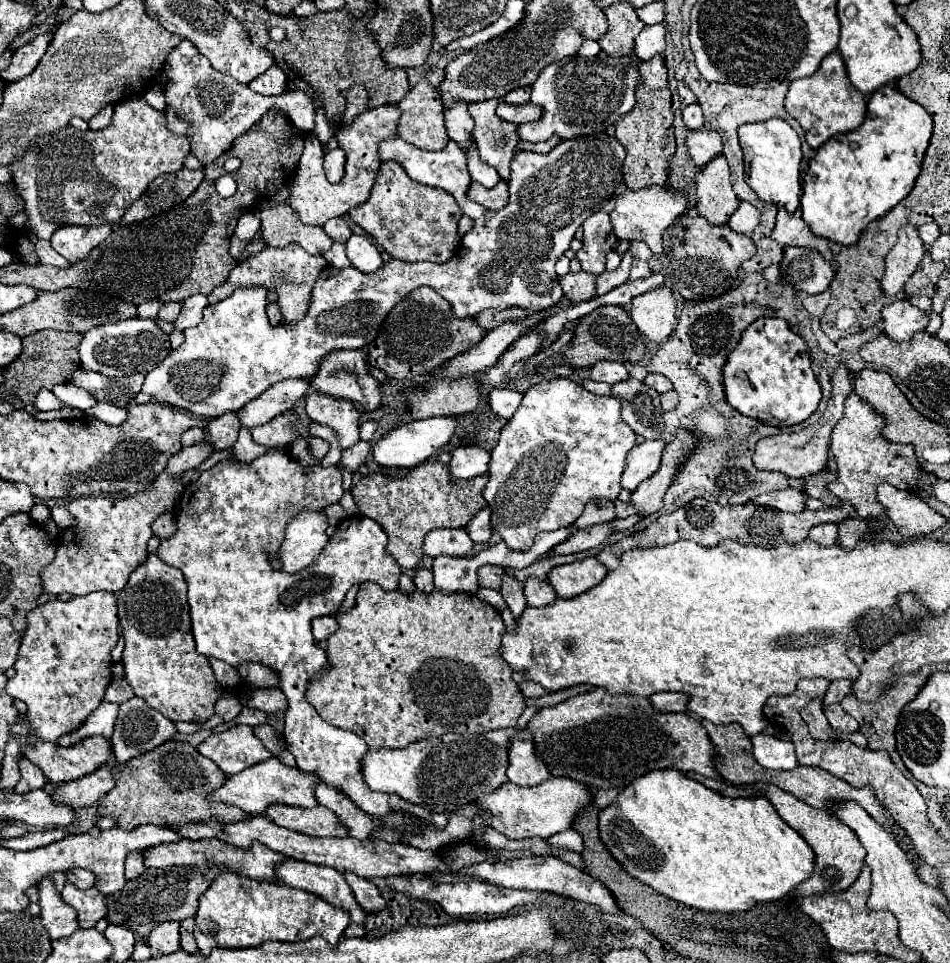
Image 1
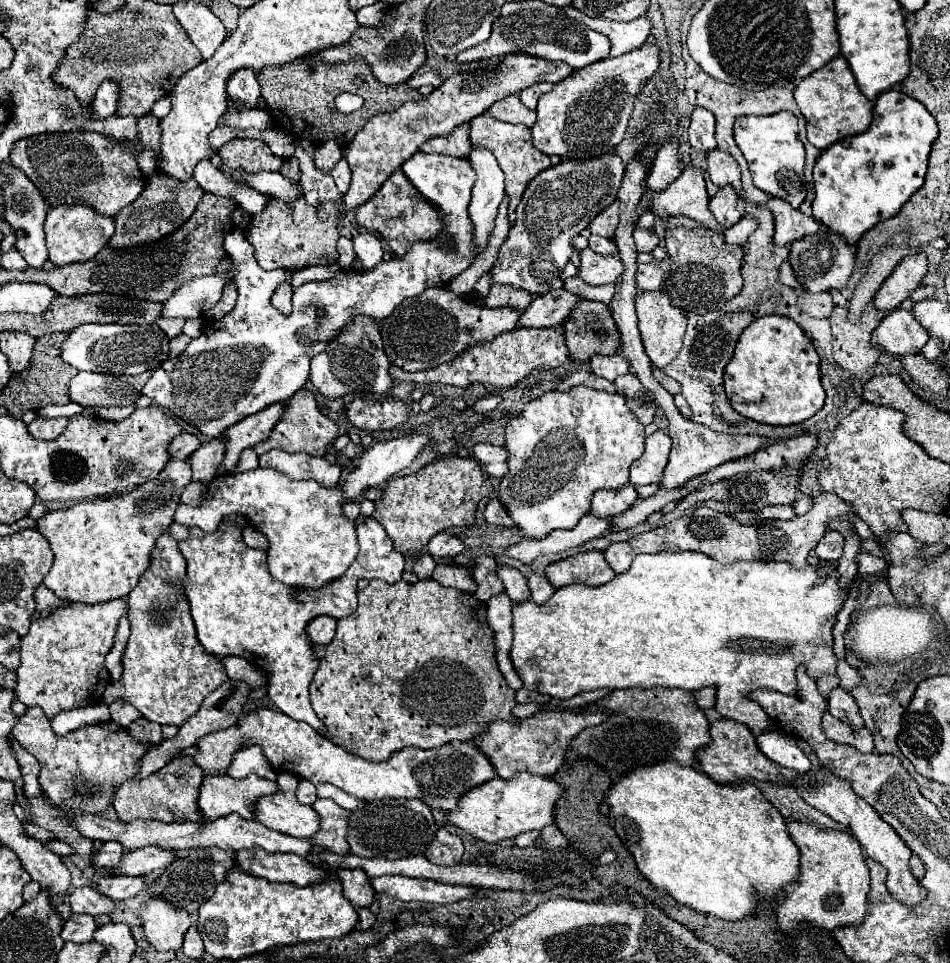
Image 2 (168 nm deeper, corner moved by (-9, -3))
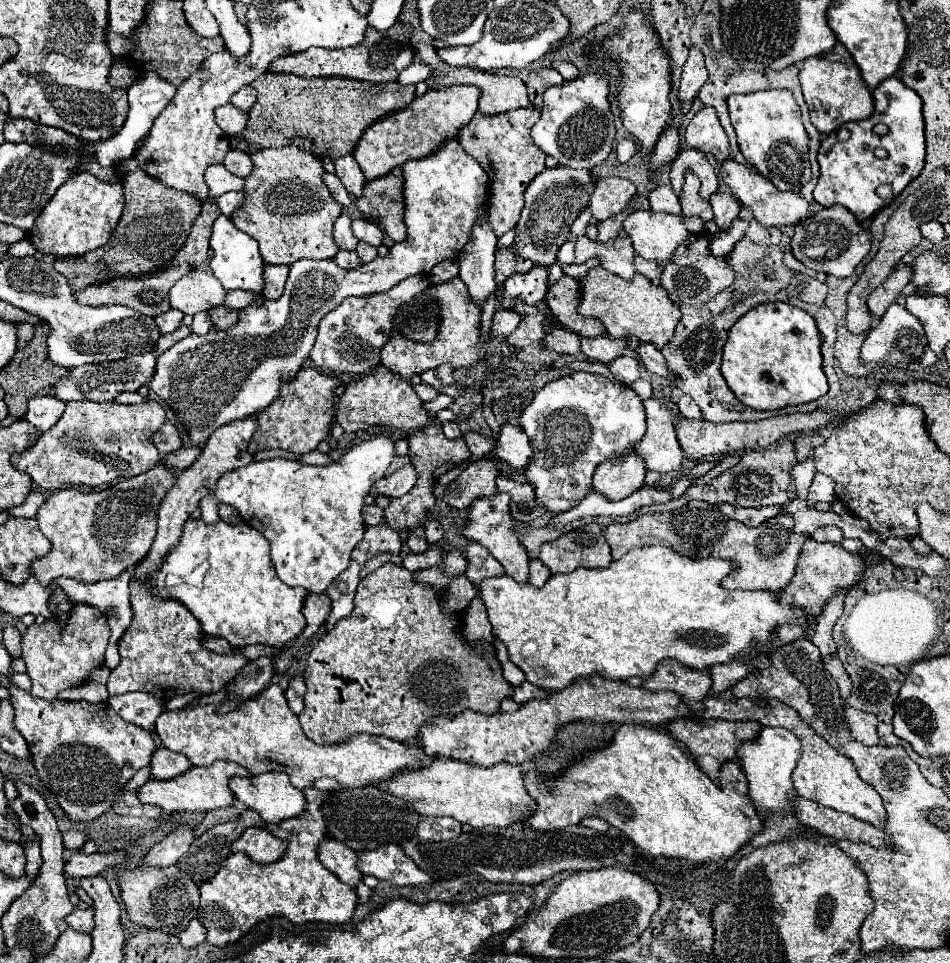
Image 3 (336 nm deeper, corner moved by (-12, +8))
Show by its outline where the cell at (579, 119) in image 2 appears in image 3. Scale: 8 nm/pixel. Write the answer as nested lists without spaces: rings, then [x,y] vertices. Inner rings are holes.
[[[596,69],[546,89],[540,119],[532,127],[532,139],[546,155],[556,157],[560,165],[572,169],[594,169],[610,155],[616,139],[616,127],[608,101],[608,77],[606,69]]]

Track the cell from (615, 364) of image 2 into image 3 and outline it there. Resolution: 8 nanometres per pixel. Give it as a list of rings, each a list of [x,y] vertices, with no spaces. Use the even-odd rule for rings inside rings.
[[[608,335],[596,337],[596,339],[582,337],[580,341],[582,341],[582,353],[588,359],[600,361],[604,365],[612,363],[616,357],[622,357],[626,349],[626,339],[610,339]]]

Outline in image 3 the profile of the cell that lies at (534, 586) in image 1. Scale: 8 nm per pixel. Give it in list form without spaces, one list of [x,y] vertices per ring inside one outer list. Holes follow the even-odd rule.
[[[530,559],[530,579],[528,583],[534,587],[542,587],[550,579],[550,569],[540,559]]]

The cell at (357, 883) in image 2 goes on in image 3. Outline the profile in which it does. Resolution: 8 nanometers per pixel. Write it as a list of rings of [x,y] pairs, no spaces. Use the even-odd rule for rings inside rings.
[[[326,839],[324,843],[320,843],[318,857],[324,867],[328,867],[340,881],[348,883],[350,887],[356,887],[364,877],[356,865],[358,853],[336,839]]]

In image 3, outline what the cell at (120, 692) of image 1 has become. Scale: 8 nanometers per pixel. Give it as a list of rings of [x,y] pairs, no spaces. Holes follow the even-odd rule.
[[[124,693],[118,697],[110,697],[108,703],[120,717],[150,731],[156,717],[164,711],[164,703],[148,693]]]

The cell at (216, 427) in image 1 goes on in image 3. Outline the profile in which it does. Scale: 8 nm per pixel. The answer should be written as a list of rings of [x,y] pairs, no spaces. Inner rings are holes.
[[[200,445],[182,447],[182,449],[174,451],[174,453],[164,455],[162,461],[164,461],[166,467],[170,467],[170,469],[180,469],[180,471],[182,471],[182,469],[186,469],[188,465],[192,465],[192,463],[198,459],[200,453],[202,453],[202,447],[200,447]]]

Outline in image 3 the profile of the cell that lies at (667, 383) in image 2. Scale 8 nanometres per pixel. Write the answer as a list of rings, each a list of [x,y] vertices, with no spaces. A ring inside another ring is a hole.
[[[642,343],[640,349],[638,349],[638,357],[640,361],[644,363],[644,367],[664,379],[672,379],[672,373],[670,369],[666,367],[666,361],[662,357],[662,353],[652,345],[652,343]]]

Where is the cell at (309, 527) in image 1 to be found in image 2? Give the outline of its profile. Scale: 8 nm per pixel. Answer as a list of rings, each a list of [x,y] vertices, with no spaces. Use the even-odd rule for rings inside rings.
[[[427,434],[375,442],[359,456],[353,472],[333,488],[319,486],[315,480],[291,480],[273,468],[255,468],[235,476],[215,478],[209,484],[203,504],[195,508],[181,504],[175,512],[175,522],[183,526],[197,526],[203,532],[215,532],[221,518],[229,514],[243,514],[247,524],[269,540],[269,572],[287,586],[317,590],[323,584],[341,578],[359,552],[355,520],[349,520],[343,514],[343,504],[355,500],[367,488],[387,484],[397,472],[411,466],[425,446],[429,446]]]

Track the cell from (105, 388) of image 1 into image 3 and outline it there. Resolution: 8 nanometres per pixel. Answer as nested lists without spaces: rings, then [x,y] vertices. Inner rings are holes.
[[[152,353],[146,355],[130,355],[120,361],[112,363],[92,363],[70,369],[68,377],[60,379],[60,383],[54,389],[54,397],[60,397],[62,401],[112,401],[122,391],[138,391],[142,385],[146,385],[156,367],[156,357]]]

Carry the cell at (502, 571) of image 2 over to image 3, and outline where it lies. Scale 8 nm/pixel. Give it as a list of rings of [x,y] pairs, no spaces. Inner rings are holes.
[[[496,493],[490,499],[478,499],[470,505],[468,513],[468,527],[460,529],[460,533],[480,545],[484,545],[506,569],[506,575],[510,575],[518,583],[528,583],[528,555],[526,549],[520,545],[518,535],[514,533],[514,525],[510,521],[510,509],[508,509],[510,497],[506,493]]]

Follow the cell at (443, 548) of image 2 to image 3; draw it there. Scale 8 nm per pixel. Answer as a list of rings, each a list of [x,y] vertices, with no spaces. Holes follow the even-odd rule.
[[[428,521],[428,523],[424,525],[424,529],[426,529],[426,539],[428,539],[428,543],[430,543],[430,545],[438,543],[438,541],[444,537],[442,527],[440,527],[438,523],[434,523],[434,521]]]

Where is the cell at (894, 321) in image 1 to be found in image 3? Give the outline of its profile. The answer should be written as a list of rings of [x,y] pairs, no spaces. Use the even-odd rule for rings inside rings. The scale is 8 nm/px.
[[[892,303],[888,307],[888,311],[884,313],[884,317],[880,319],[880,323],[868,331],[866,341],[862,343],[860,355],[862,355],[862,361],[866,365],[884,363],[884,365],[906,367],[906,363],[922,357],[924,347],[926,347],[926,333],[924,333],[924,327],[922,327],[920,319],[916,315],[908,313],[908,309],[904,309],[904,305]]]

